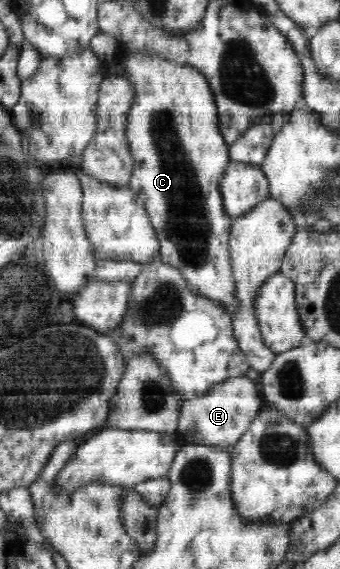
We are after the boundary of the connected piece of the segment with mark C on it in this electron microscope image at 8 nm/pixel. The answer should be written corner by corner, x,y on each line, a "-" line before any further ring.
141,52
128,54
124,68
124,76
135,90
125,129
126,142
134,161
129,187
144,201
146,212
160,241
158,257
170,267
180,269
192,292
220,303
224,311
228,311
228,315
235,320
239,300
236,298
229,249
230,228
234,218
224,211
220,192
222,176
232,160
229,144
220,133
218,109
210,83
192,65
180,65
159,56
151,58

